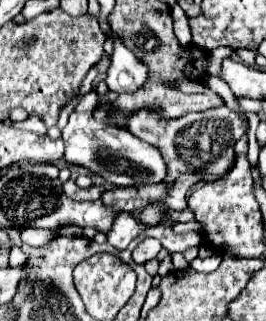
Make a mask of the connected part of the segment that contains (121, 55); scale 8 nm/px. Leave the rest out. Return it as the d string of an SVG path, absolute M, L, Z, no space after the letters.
M111 40L115 44L115 52L111 58L111 66L107 70L107 86L109 90L123 94L123 92L137 92L149 78L149 70L139 58L131 56L129 50L123 46L121 40Z

